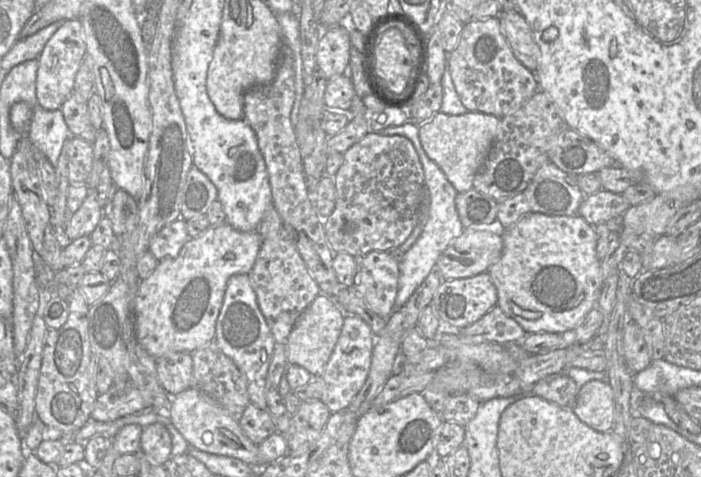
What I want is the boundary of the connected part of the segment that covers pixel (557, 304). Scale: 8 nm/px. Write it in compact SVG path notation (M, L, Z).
M531 211L506 228L502 239L501 256L488 270L497 289L497 306L515 319L527 334L573 331L596 307L604 284L601 261L596 251L595 227L580 215L550 216Z

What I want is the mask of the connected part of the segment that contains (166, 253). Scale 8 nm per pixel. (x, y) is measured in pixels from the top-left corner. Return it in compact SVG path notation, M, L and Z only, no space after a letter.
M175 220L161 229L150 241L148 251L159 261L176 258L189 240L186 221Z

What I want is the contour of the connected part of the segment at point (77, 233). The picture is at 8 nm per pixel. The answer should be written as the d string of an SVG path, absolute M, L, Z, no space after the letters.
M96 190L90 191L81 207L75 213L69 214L65 225L66 238L73 241L90 236L103 216L103 208L98 203Z

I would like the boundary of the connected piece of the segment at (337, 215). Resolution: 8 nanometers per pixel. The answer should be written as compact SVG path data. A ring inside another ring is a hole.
M367 133L343 154L342 165L333 178L337 191L336 204L331 215L323 218L323 226L334 254L346 252L360 256L371 251L398 248L420 223L420 209L425 202L424 171L418 153L408 138Z

